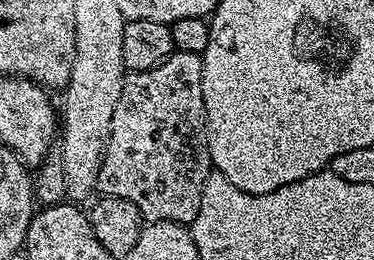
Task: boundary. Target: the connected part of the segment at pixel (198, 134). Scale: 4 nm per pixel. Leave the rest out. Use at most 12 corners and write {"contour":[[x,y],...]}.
{"contour":[[202,55],[122,81],[97,190],[191,224],[211,173]]}

